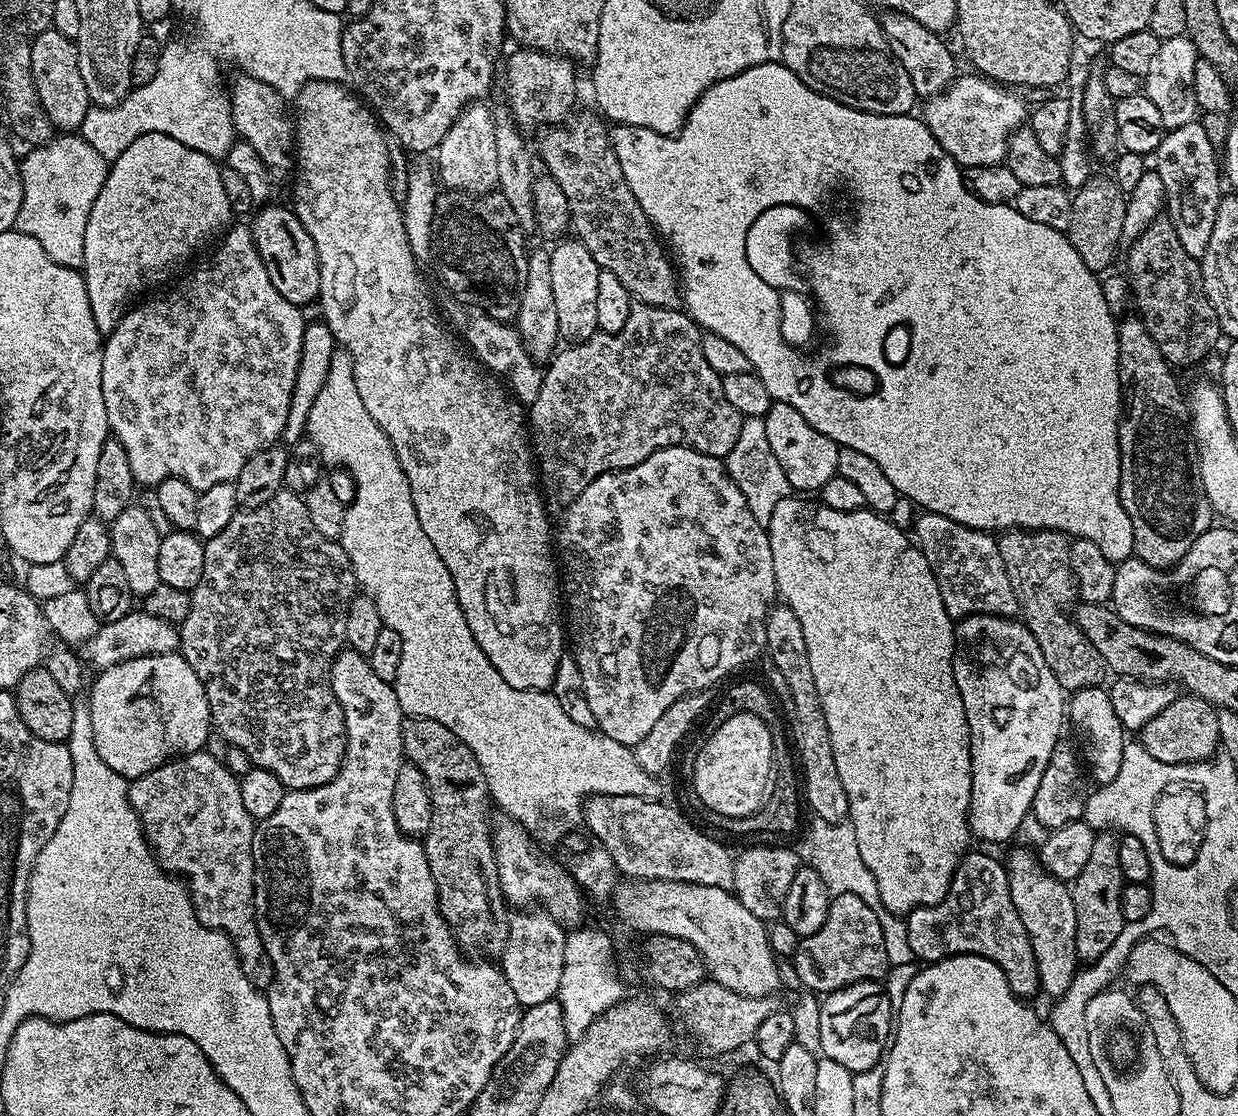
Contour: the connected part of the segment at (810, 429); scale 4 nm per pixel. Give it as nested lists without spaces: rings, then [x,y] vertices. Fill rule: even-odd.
[[[777,400],[762,419],[766,426],[766,439],[770,441],[770,450],[774,458],[778,458],[778,466],[786,470],[786,478],[797,493],[819,493],[820,488],[830,482],[830,478],[838,475],[840,445],[826,438],[826,434],[818,434],[818,430],[814,430],[814,426],[810,426],[810,422],[806,422],[806,418],[794,410],[794,406]]]

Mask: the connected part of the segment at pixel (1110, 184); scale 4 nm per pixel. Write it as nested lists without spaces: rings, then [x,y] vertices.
[[[1092,174],[1083,186],[1075,189],[1072,197],[1072,213],[1067,230],[1068,241],[1078,250],[1078,258],[1097,274],[1109,271],[1116,251],[1122,247],[1122,222],[1125,221],[1126,194],[1107,175]]]

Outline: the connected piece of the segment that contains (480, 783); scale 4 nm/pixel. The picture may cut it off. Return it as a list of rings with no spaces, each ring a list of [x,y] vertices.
[[[409,716],[402,722],[402,742],[407,763],[422,770],[426,786],[430,790],[432,821],[422,843],[426,862],[430,862],[430,874],[434,874],[434,886],[440,903],[440,913],[450,926],[452,937],[465,953],[476,958],[496,958],[503,952],[508,937],[509,905],[504,899],[498,878],[496,848],[492,845],[493,821],[488,821],[488,783],[466,742],[446,730],[442,722],[430,718]]]

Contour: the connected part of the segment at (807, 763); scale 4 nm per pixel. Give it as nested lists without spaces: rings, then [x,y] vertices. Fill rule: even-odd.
[[[774,606],[766,618],[766,642],[764,643],[767,655],[772,655],[772,664],[780,671],[784,684],[788,687],[788,696],[792,699],[792,712],[796,715],[796,752],[798,768],[804,771],[802,780],[802,796],[812,807],[812,816],[818,820],[839,824],[848,820],[848,799],[846,790],[842,790],[842,778],[838,778],[838,766],[834,766],[834,750],[830,750],[830,730],[826,730],[826,718],[822,714],[822,706],[818,702],[818,686],[814,686],[814,674],[810,671],[810,658],[806,655],[806,634],[802,634],[802,626],[794,610],[787,606]]]

